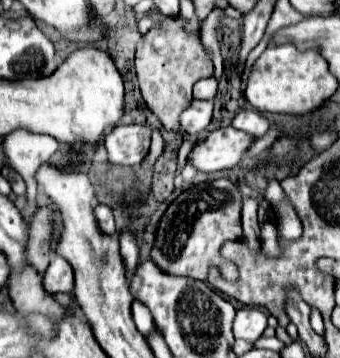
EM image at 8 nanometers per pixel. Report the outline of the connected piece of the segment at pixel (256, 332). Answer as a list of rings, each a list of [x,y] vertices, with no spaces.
[[[239,308],[235,322],[233,322],[233,334],[235,338],[243,338],[247,342],[255,342],[261,338],[261,334],[267,328],[267,314],[257,308]]]

